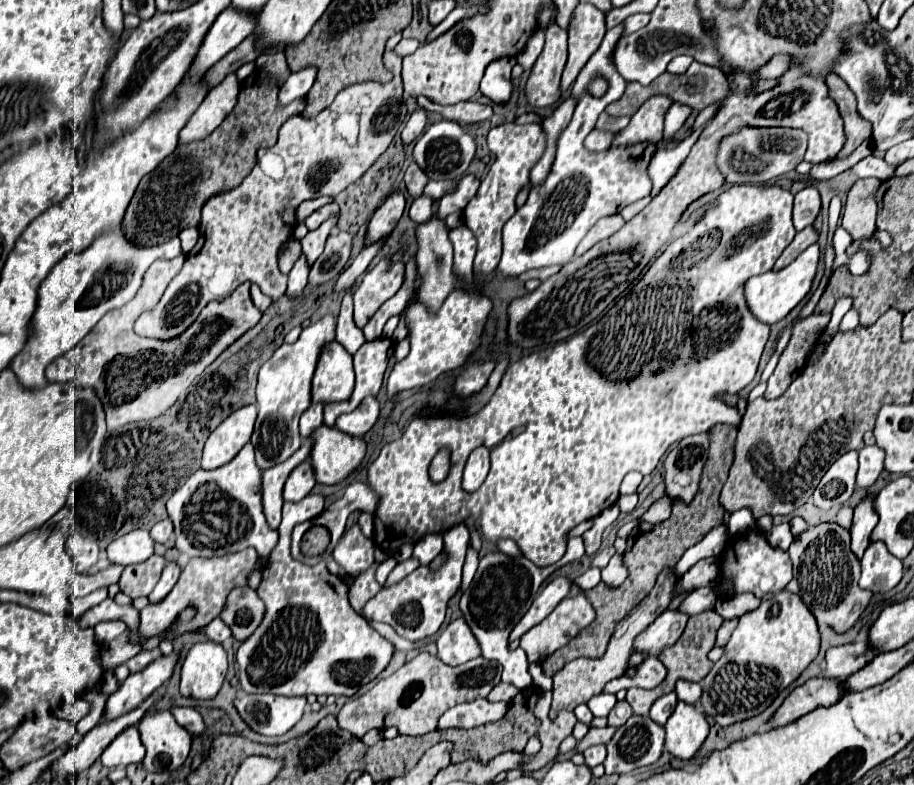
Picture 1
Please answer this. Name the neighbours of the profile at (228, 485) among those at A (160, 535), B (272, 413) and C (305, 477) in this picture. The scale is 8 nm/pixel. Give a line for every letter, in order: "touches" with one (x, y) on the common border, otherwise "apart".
A: touches (172, 526)
B: touches (254, 456)
C: apart

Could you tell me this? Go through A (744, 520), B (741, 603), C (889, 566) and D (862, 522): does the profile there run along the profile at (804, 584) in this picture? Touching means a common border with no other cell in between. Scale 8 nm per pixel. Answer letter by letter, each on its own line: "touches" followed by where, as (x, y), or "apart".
A: apart
B: apart
C: touches (859, 580)
D: touches (851, 548)

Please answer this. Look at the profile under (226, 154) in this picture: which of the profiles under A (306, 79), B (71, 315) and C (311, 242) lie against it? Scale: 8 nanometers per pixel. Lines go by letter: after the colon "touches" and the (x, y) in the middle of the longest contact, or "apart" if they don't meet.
A: touches (288, 103)
B: touches (144, 245)
C: apart

